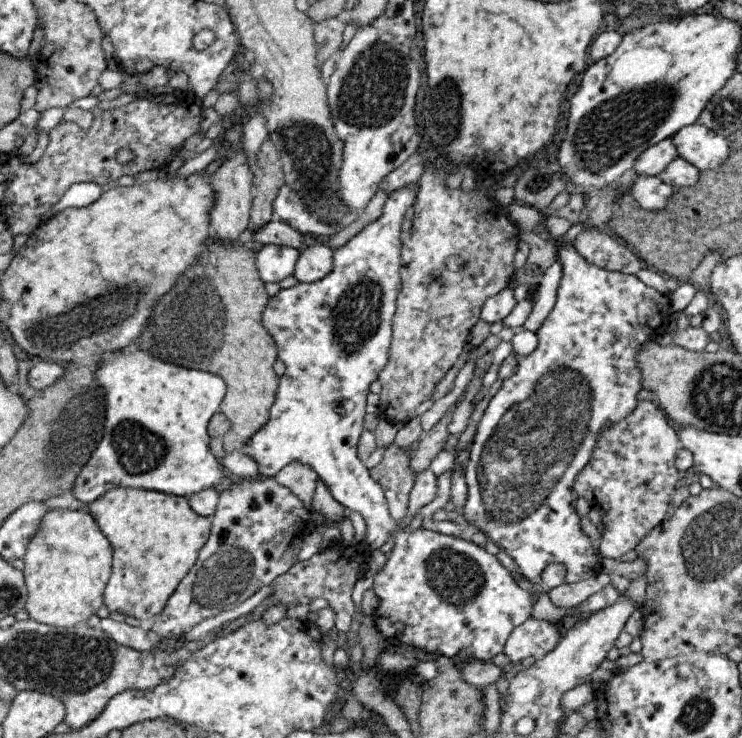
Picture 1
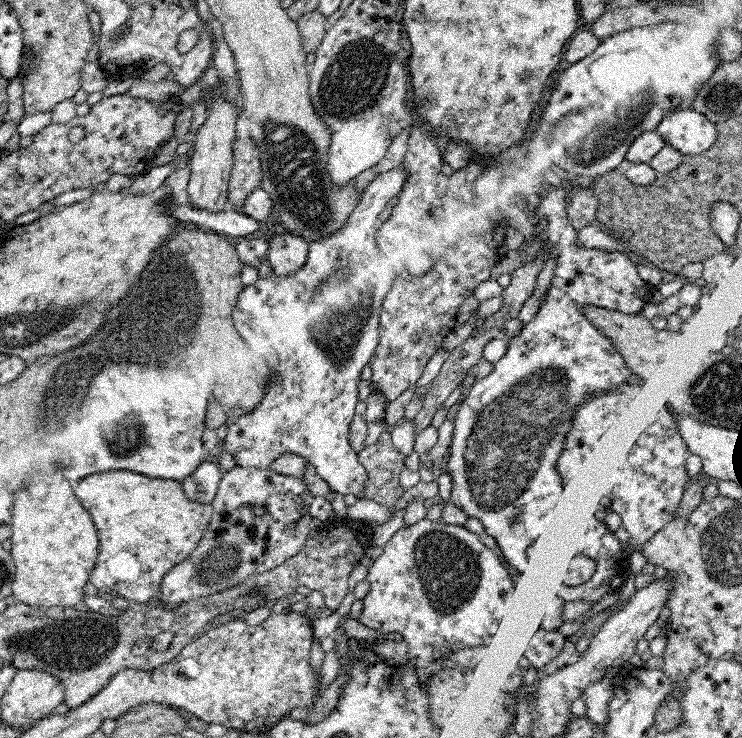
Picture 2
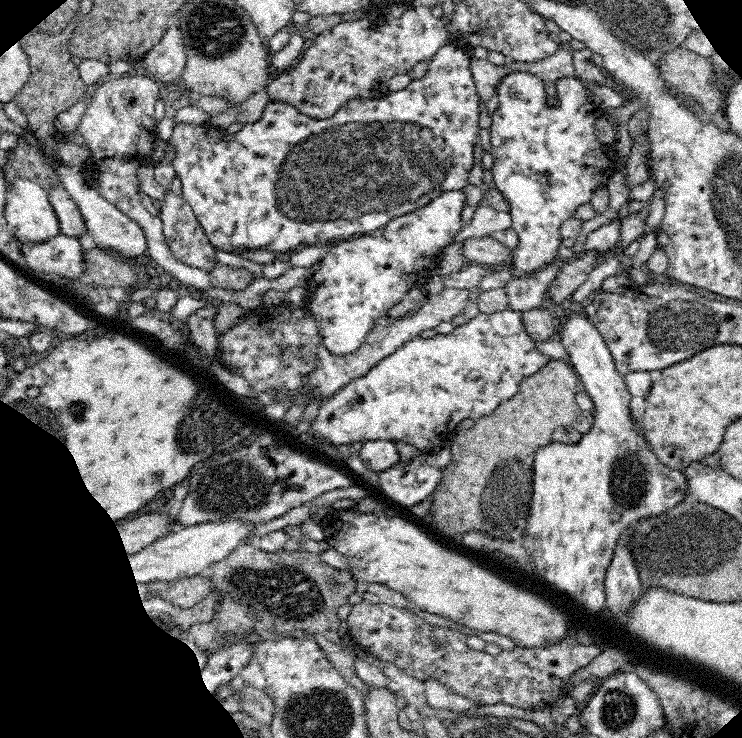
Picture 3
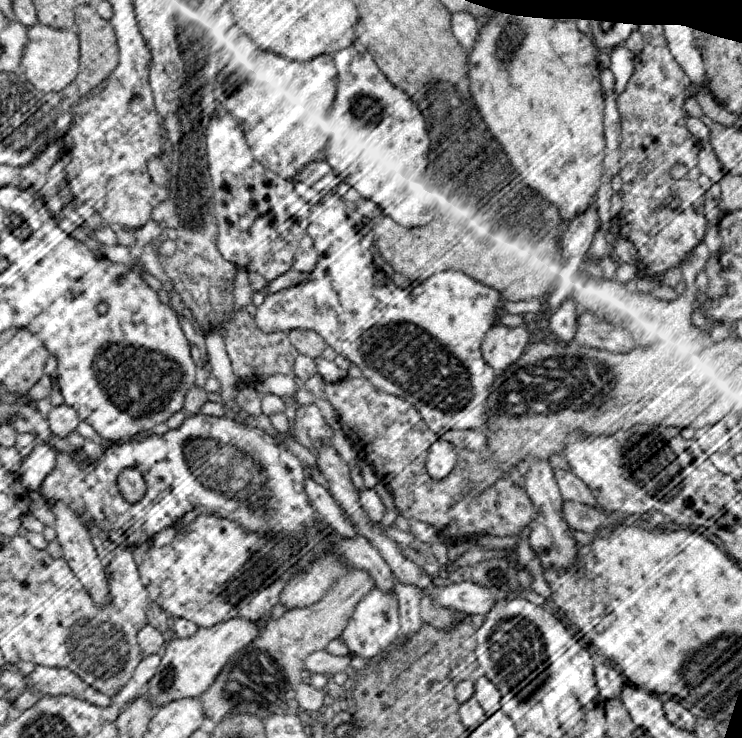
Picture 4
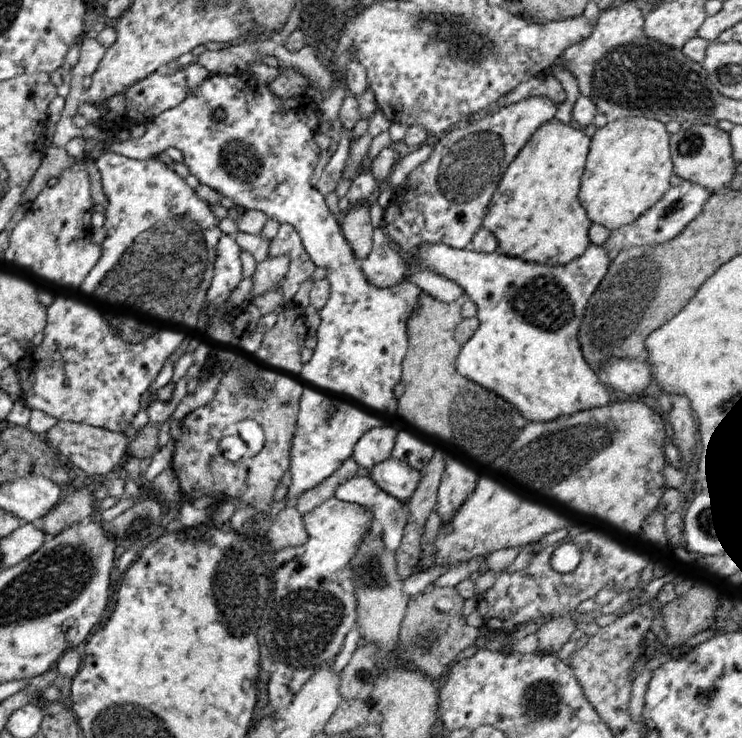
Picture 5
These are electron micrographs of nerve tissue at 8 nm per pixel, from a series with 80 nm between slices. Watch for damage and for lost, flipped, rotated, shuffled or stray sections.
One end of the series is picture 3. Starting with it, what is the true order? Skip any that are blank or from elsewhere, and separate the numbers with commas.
3, 5, 1, 2, 4

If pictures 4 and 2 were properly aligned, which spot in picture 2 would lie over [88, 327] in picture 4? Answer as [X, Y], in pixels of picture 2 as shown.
[415, 645]

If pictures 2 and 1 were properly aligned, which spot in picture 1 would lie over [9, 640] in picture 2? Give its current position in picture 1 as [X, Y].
[17, 655]

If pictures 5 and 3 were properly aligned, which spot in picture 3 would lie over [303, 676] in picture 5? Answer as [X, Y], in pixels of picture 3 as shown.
[190, 524]

